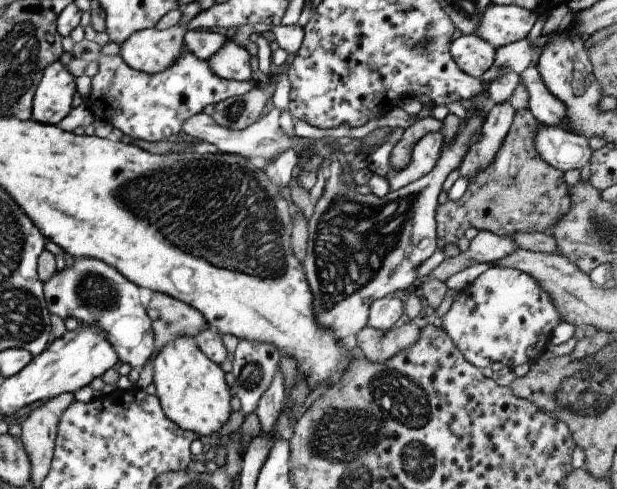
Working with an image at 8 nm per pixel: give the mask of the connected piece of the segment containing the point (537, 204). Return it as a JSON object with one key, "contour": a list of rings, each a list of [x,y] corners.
{"contour":[[[514,110],[512,123],[490,166],[480,170],[469,180],[466,192],[456,200],[447,200],[435,210],[435,234],[438,248],[455,244],[467,228],[490,231],[496,236],[514,233],[540,232],[554,226],[554,222],[570,208],[570,195],[563,172],[548,166],[534,150],[534,136],[539,122],[524,110]]]}

